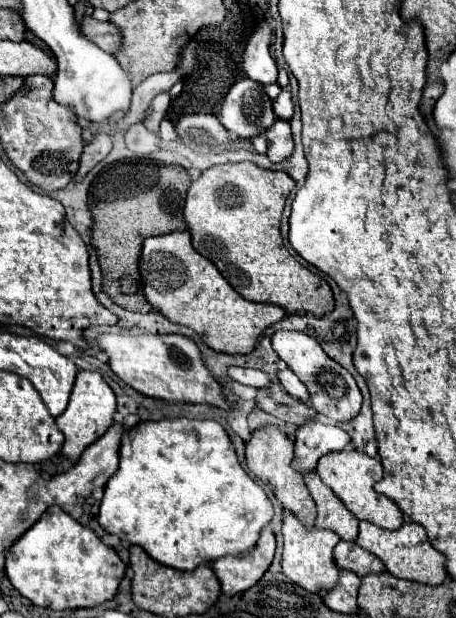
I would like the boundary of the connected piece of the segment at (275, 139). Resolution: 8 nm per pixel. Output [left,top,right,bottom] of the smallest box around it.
[264,120,294,162]

